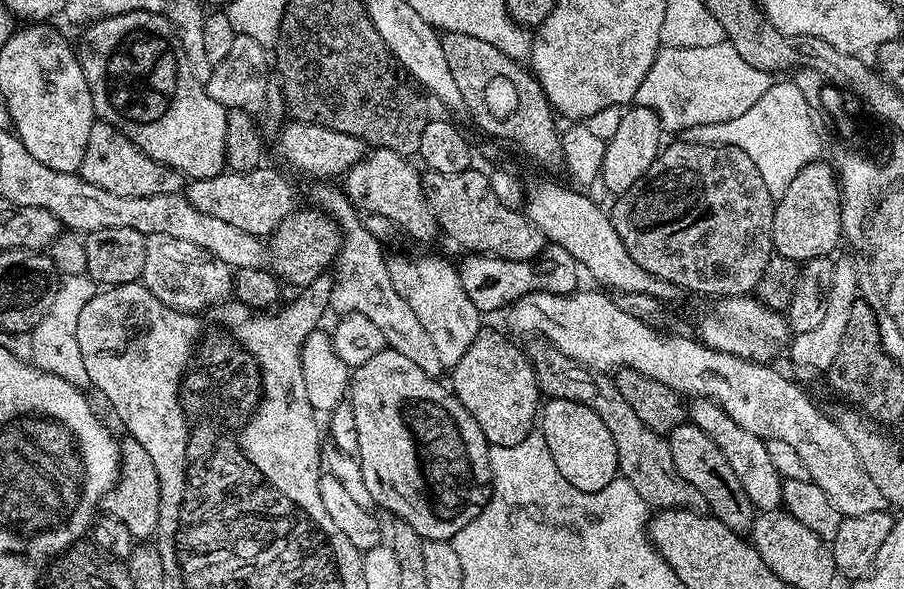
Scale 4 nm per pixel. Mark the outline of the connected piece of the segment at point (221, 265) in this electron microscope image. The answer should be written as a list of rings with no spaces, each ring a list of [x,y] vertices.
[[[154,234],[146,242],[146,266],[142,283],[166,306],[179,312],[203,313],[213,304],[223,304],[233,295],[233,269],[226,262],[214,258],[194,242],[170,238],[170,234]]]

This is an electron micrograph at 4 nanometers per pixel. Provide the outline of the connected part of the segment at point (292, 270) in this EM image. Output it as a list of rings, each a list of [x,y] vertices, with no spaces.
[[[315,211],[292,212],[266,240],[266,256],[270,261],[271,271],[278,281],[285,285],[293,284],[296,290],[307,288],[318,277],[325,275],[335,265],[336,256],[340,252],[342,243],[340,227],[326,212]]]

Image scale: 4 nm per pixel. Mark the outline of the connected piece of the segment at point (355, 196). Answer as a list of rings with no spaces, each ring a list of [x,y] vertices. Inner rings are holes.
[[[377,148],[369,151],[364,160],[354,165],[343,177],[342,191],[361,213],[369,212],[372,216],[381,216],[382,219],[397,224],[418,243],[428,244],[438,236],[438,225],[434,210],[430,210],[424,193],[421,169],[412,163],[409,157],[399,156],[394,150]]]

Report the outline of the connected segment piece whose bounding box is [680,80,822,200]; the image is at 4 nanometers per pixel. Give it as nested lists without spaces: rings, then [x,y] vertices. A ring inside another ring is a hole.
[[[792,80],[775,81],[766,92],[739,118],[727,122],[710,123],[703,126],[692,126],[680,134],[685,144],[728,145],[748,154],[762,177],[774,200],[782,194],[794,178],[808,165],[819,159],[822,142],[814,122],[814,112]]]

